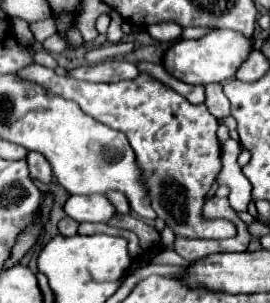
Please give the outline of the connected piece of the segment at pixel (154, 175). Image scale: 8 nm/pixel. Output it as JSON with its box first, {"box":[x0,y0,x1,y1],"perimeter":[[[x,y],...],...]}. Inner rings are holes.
{"box":[17,64,235,238],"perimeter":[[[31,64],[19,70],[17,76],[45,86],[51,94],[77,102],[85,114],[123,132],[131,142],[139,168],[143,170],[143,184],[147,186],[153,210],[175,234],[187,238],[229,238],[235,234],[235,226],[229,220],[205,222],[201,218],[205,196],[221,170],[221,148],[215,136],[219,122],[209,114],[205,104],[191,104],[187,98],[147,74],[113,84],[91,84],[57,76],[45,66]]]}

